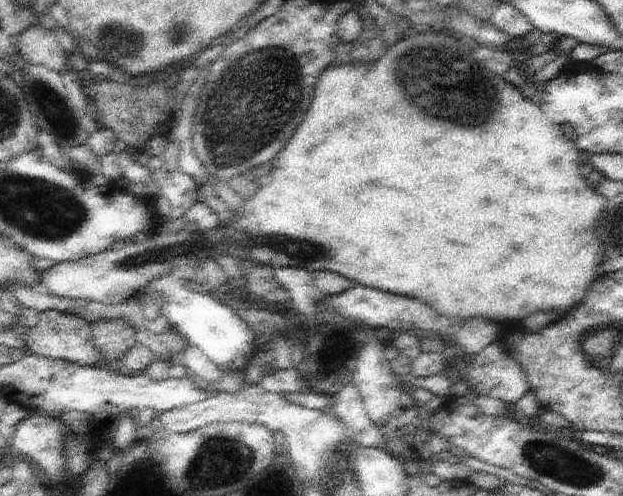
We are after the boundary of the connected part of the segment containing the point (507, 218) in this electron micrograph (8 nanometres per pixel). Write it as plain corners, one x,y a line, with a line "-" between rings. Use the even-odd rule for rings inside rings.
440,31
440,33
418,33
418,35
414,35
414,37
410,35
410,37
406,37
406,39
400,39
396,45
392,44
386,47
386,51
384,51
382,57
378,57
378,59
374,59
374,61
352,61
352,63
344,63
344,65
330,65
318,80
316,93
314,93
314,101
312,101
312,105
310,105
310,109
308,109
308,113
306,113
306,117
304,117
302,125
298,127
298,131
294,133
294,137
288,141
288,145
286,145
286,147
278,153
278,157
275,157
274,159
273,163
276,163
276,165
274,165
274,169
272,169
272,175
269,174
268,177
268,179
272,179
272,181
268,183
267,180
264,184
266,187
261,185
258,188
258,191
256,191
250,199
244,200
244,205
241,206
239,211
234,213
234,217
231,219
229,224
221,225
223,223
219,223
216,227
206,229
206,231
200,233
198,231
186,231
183,226
180,226
175,222
162,220
161,224
157,225
157,229
154,230
153,233
150,233
144,241
131,242
120,249
111,248
110,250
85,257
78,261
61,261
56,263
56,265
52,265
50,269
41,271
42,289
43,287
46,287
46,289
48,289
46,293
50,295
58,295
60,300
64,298
74,300
86,299
88,301
98,301
100,303
115,306
120,305
122,302
126,303
129,298
134,297
141,291
141,289
144,289
144,285
146,285
150,279
154,281
156,277
162,277
164,273
170,273
170,271
184,271
184,269
189,266
198,267
201,262
205,261
205,259
213,259
216,255
235,255
237,258
241,255
244,258
248,257
248,259
255,259
260,265
267,265
273,270
280,269
280,267
300,267
313,272
316,272
317,270
336,272
348,279
351,279
354,283
364,285
366,287
382,289
382,291
386,291
388,293
396,293
396,295
404,295
404,297
411,297
412,299
418,299
418,301
424,301
424,303
427,303
430,307
436,309
440,315
452,317
452,319
467,320
480,316
487,320
495,321
500,325
504,323
520,322
522,319
526,319
529,315
538,313
538,311
556,311
556,313
558,313
558,317
561,318
563,315
566,315
566,313
570,313
570,309
574,309
574,305
580,305
580,303
584,301
586,293
589,292
590,287
598,281
599,275
596,273
596,267
598,267
600,263
604,263
604,245
602,245
602,241
600,241
600,237
598,237
598,233
596,233
596,225
598,225
598,221
602,219
602,213
604,213
604,209
606,209
606,199
604,199
600,193
596,193
596,191
588,185
586,177
582,175
582,171
580,171
580,167
582,167
580,153
578,153
578,149
576,149
574,141
570,141
570,139
566,139
566,137
564,137
563,126
550,121
550,119
546,117
546,114
542,113
542,109
540,109
541,105
533,101
530,96
528,98
526,93
523,93
523,89
512,85
509,81
506,81
503,76
492,73
486,65
482,67
482,63
478,63
478,61
476,61
474,57
470,57
470,55
472,55
472,53
470,53
470,49
466,49
458,39
450,37
446,31

